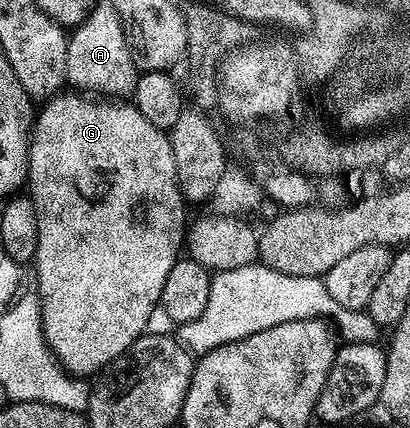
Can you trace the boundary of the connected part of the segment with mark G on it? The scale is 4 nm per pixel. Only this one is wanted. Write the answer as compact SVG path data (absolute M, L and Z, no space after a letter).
M63 91L49 98L43 105L46 106L43 109L41 106L37 110L30 135L28 195L34 201L38 220L38 238L32 272L38 283L38 298L42 300L42 326L46 342L50 344L54 356L58 358L58 362L67 373L79 379L86 379L89 378L89 373L102 368L105 370L113 365L118 358L129 351L138 337L147 332L146 324L149 323L154 308L156 311L162 300L165 280L168 279L169 272L179 261L184 249L188 232L188 220L186 221L188 205L178 185L176 158L172 156L172 143L169 136L163 130L152 127L152 123L148 123L148 119L140 115L140 111L133 103L127 103L122 99L95 99L78 91Z

